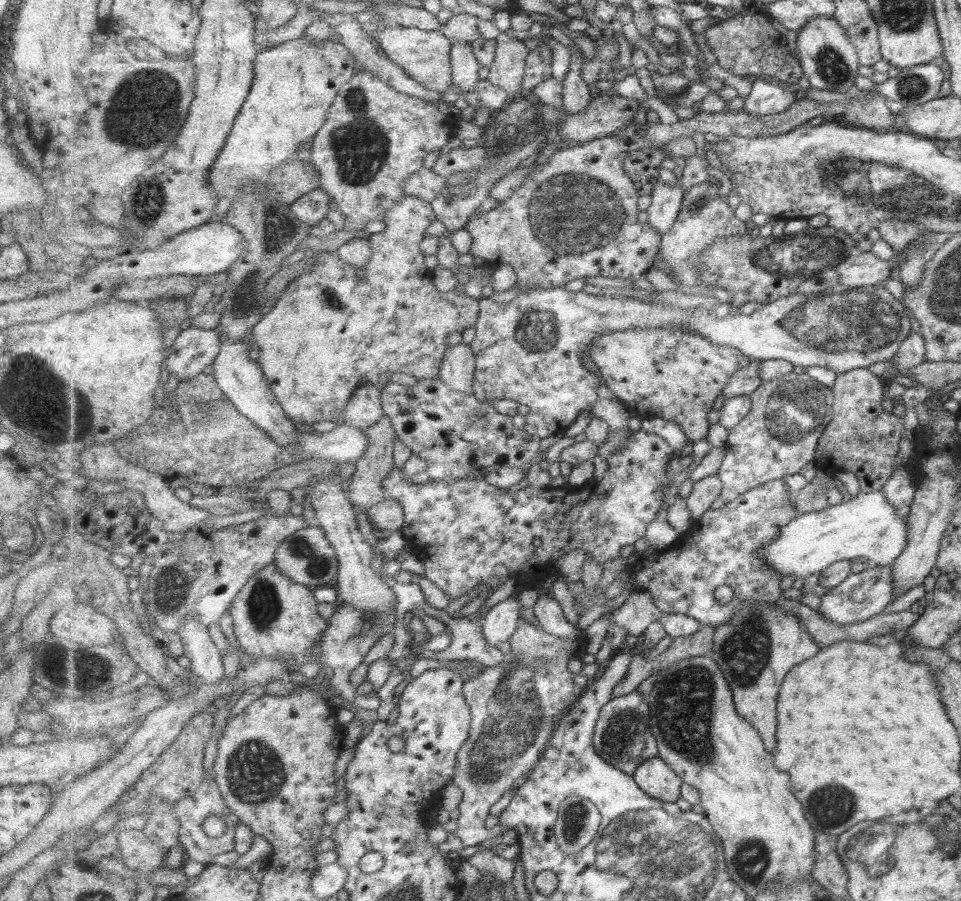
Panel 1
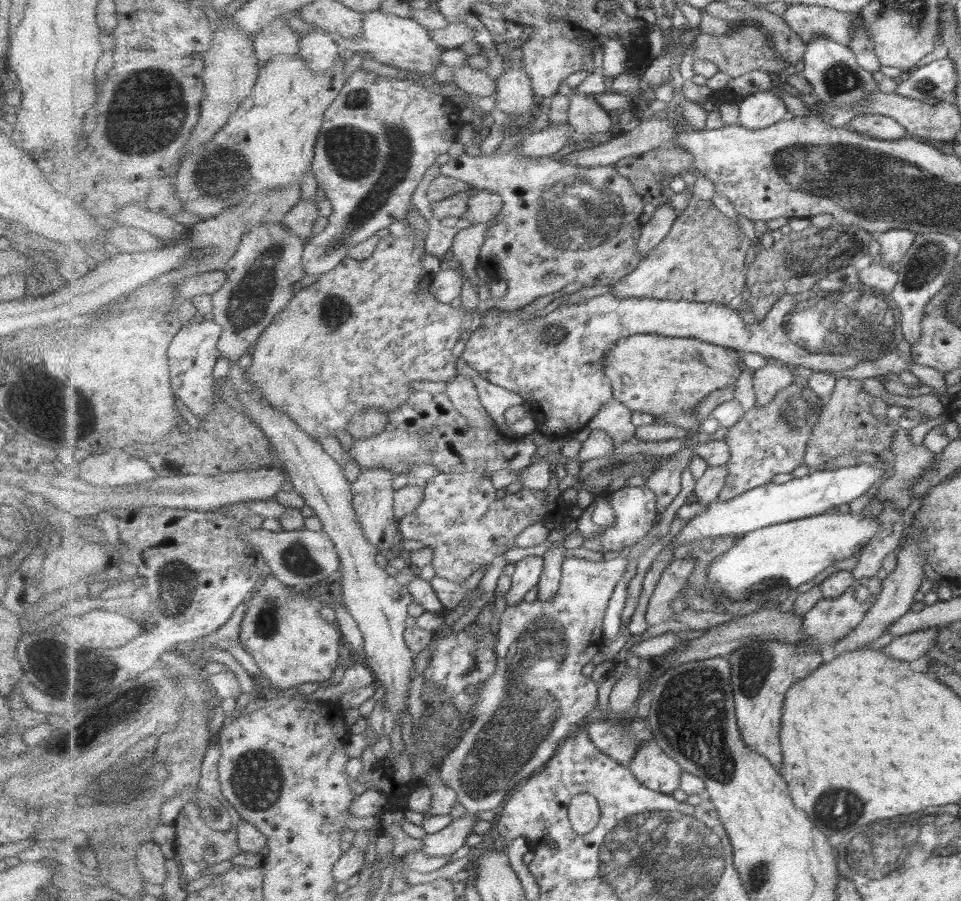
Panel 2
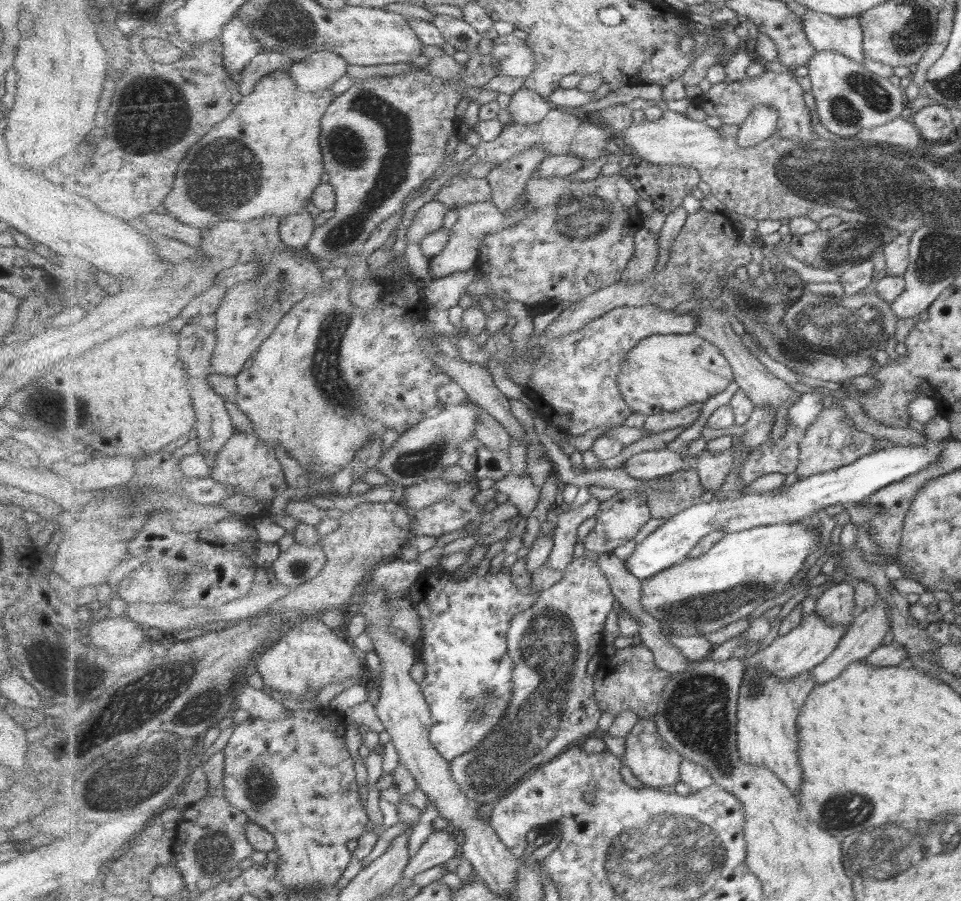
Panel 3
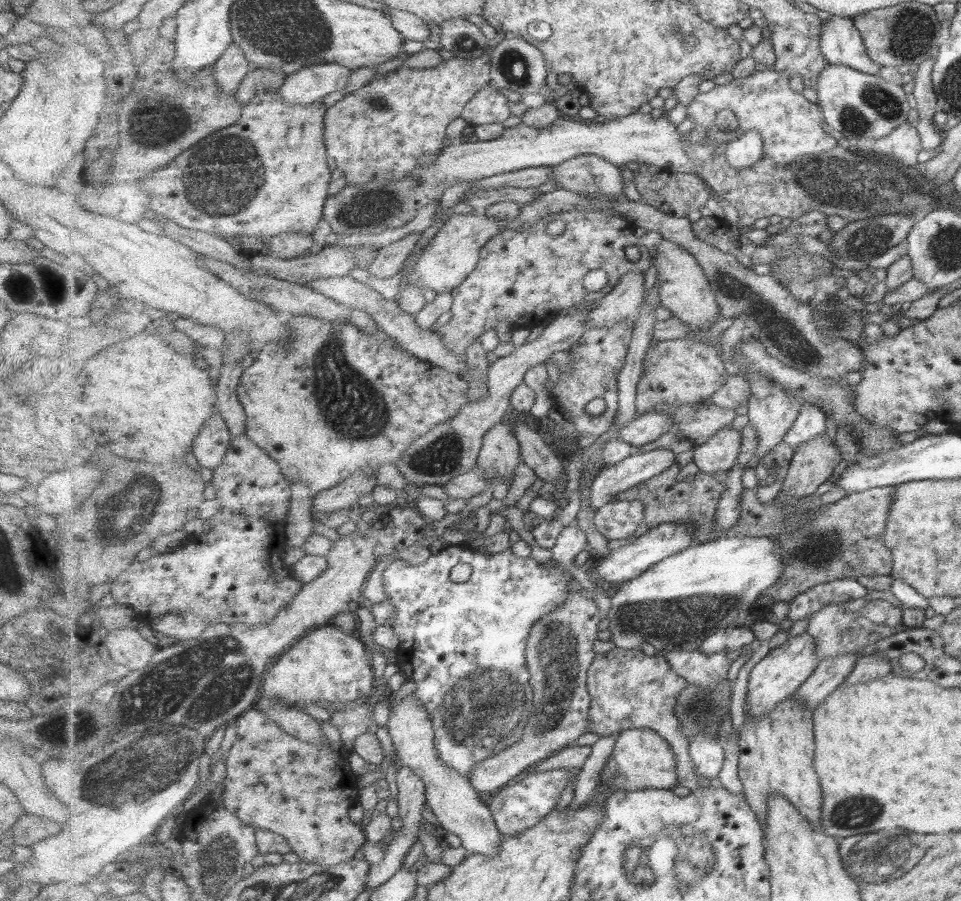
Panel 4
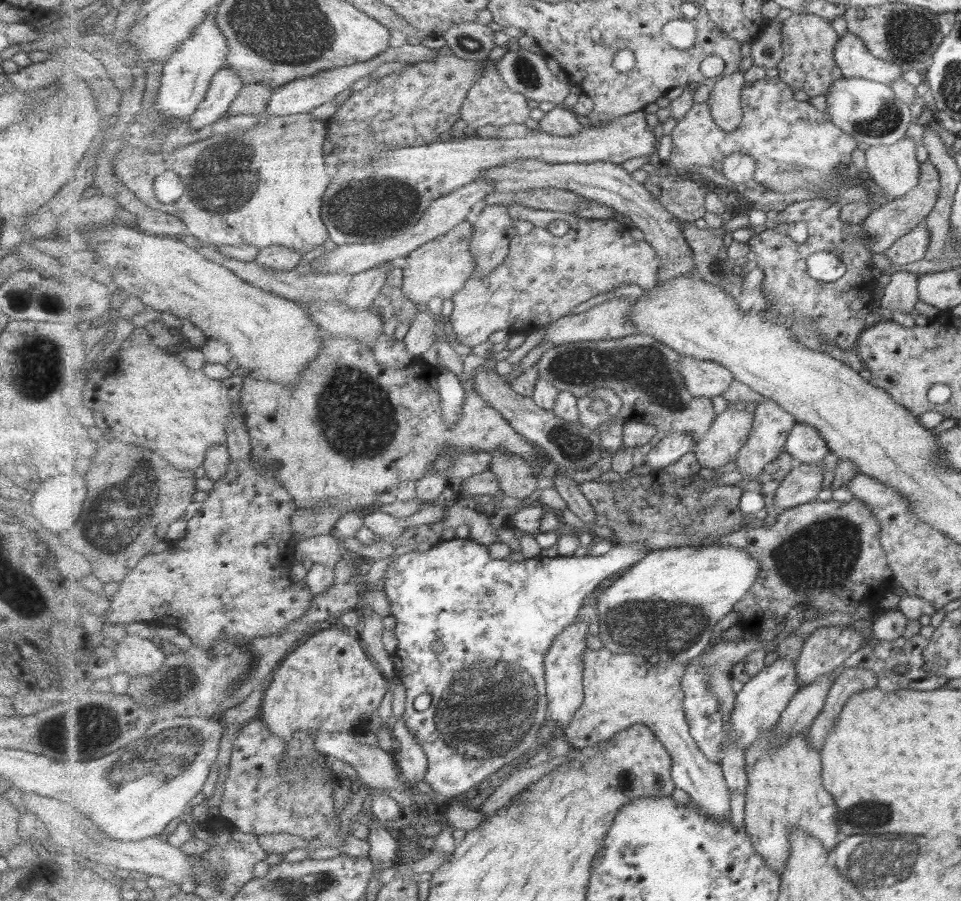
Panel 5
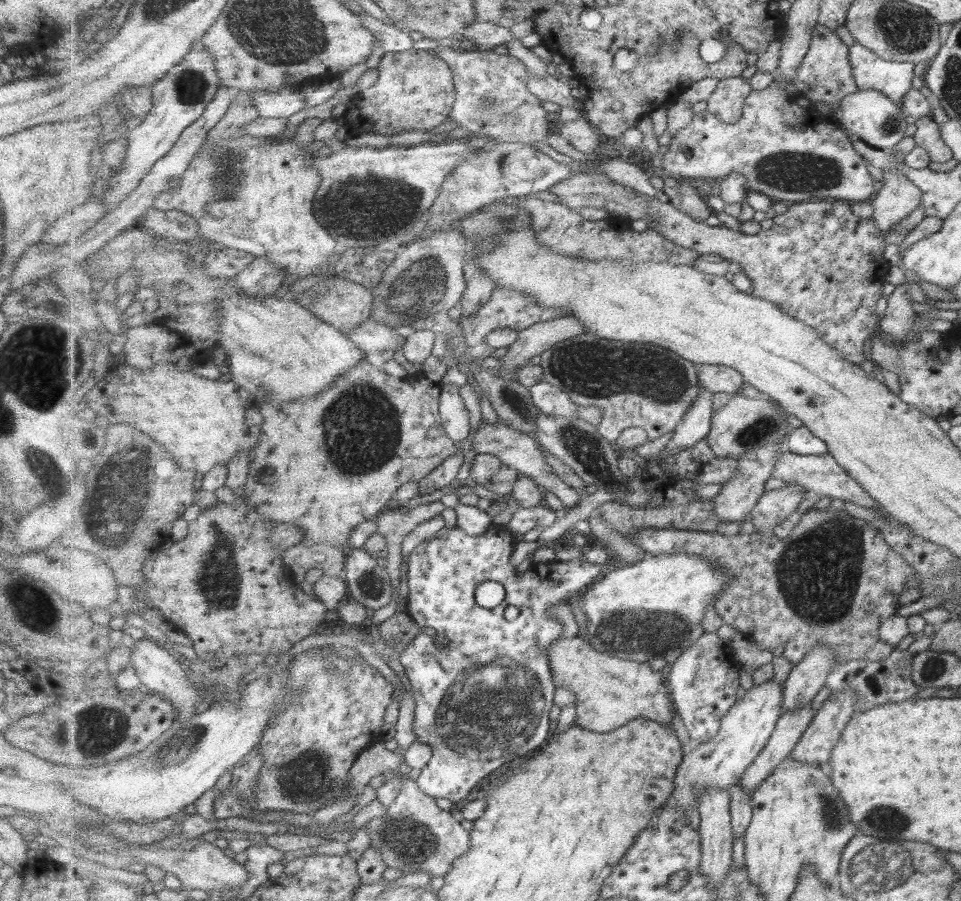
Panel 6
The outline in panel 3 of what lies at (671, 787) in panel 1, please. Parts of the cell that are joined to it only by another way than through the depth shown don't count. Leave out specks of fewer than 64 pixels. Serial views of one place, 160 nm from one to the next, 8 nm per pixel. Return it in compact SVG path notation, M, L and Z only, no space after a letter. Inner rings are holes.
M638 719L625 740L624 764L645 786L659 789L661 786L674 786L681 778L681 761L684 759L663 737L657 724L651 720Z

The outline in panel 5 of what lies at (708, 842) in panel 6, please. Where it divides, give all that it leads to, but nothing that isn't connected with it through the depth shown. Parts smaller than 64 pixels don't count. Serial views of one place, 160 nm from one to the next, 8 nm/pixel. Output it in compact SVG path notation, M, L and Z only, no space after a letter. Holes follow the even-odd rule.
M603 647L598 650L587 649L583 658L584 662L584 706L577 711L571 725L564 730L571 746L578 749L587 746L595 746L601 742L610 740L613 736L628 730L634 725L643 724L649 728L665 744L665 748L673 757L672 778L677 789L681 789L689 795L694 804L705 811L717 822L730 821L732 791L729 789L724 770L721 764L711 762L704 751L700 749L696 740L690 734L686 710L684 708L685 694L681 686L681 679L687 673L687 667L681 662L660 661L656 666L649 664L644 656L633 654L615 654Z

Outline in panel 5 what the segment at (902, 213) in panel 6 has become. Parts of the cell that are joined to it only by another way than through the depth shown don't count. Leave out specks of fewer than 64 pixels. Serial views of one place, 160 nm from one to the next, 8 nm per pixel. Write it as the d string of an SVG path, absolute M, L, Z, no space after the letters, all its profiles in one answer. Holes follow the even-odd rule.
M905 137L887 146L864 146L866 172L885 193L887 202L900 200L917 186L917 145L912 138Z

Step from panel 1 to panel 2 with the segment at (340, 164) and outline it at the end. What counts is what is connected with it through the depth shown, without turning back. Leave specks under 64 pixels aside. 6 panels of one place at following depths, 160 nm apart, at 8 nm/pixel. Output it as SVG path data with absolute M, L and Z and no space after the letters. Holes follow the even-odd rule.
M361 68L348 78L340 96L326 110L323 130L320 131L321 138L317 138L317 156L312 164L312 172L332 203L333 215L328 218L325 229L304 246L306 274L320 276L337 269L337 266L349 257L351 250L356 249L361 242L368 241L379 230L388 229L391 224L405 220L411 207L411 198L423 176L427 174L429 166L437 162L437 156L447 154L457 141L461 124L455 117L455 111L450 98L445 94L433 93L419 82L379 76L373 71L366 72Z

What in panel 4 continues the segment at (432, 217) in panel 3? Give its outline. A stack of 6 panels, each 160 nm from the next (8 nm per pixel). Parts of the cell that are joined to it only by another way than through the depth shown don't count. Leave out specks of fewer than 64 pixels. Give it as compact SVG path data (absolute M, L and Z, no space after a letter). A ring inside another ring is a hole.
M411 233L397 242L384 246L383 250L375 257L368 272L379 278L391 278L399 274L405 267L405 260L411 257L417 241L421 238L420 233Z

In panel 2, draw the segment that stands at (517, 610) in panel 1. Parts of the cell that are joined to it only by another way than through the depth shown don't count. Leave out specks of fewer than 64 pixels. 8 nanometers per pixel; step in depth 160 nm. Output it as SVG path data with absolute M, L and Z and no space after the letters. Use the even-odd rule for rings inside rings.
M530 555L515 563L511 588L506 592L506 606L517 606L523 602L525 594L538 586L544 571L544 557Z

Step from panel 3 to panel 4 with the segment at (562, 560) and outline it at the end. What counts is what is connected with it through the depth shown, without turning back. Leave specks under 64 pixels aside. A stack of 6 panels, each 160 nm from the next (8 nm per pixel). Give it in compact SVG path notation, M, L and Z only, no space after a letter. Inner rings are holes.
M657 448L643 453L637 452L635 455L625 458L622 462L615 465L609 465L595 476L592 482L590 504L593 508L600 509L604 504L614 500L614 496L627 489L640 485L642 482L657 476L660 472L672 468L677 460L675 452L668 448Z

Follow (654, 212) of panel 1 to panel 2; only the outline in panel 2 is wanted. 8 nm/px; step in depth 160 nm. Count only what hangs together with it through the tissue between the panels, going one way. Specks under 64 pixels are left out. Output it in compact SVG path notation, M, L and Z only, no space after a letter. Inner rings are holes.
M671 203L663 204L657 208L655 217L643 226L640 242L637 243L637 250L640 251L642 259L647 258L651 254L651 250L655 250L667 238L677 218Z

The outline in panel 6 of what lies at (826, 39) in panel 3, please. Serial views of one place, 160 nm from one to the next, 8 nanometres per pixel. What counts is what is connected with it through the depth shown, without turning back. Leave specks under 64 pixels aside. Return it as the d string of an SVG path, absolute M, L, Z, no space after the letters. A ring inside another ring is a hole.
M857 42L850 46L849 58L858 89L876 90L900 106L901 97L911 88L913 63L883 60Z

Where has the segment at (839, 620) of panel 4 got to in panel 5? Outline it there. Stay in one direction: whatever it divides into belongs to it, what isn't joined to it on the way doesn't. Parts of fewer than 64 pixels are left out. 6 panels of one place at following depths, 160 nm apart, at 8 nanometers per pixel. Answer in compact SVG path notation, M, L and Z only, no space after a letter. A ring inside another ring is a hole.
M830 625L819 627L805 637L802 653L797 659L797 682L800 688L807 688L809 684L815 684L815 680L821 676L831 674L835 668L839 668L845 660L857 653L857 649L863 645L864 638L857 630L845 625Z

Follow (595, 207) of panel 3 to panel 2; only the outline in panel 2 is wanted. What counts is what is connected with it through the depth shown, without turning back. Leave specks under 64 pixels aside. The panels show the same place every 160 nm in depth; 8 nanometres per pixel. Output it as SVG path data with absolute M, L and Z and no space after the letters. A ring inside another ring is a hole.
M512 150L509 153L500 153L494 151L492 154L480 153L477 156L469 156L469 154L462 154L458 157L450 157L449 161L440 167L440 175L447 177L459 178L464 182L469 183L477 190L489 190L493 193L499 194L504 206L500 213L500 219L493 228L489 228L489 232L485 234L485 245L483 246L483 252L481 252L480 266L486 271L487 276L492 279L503 279L507 281L508 291L502 300L497 300L497 308L501 308L503 311L514 313L514 311L520 310L529 306L533 300L541 298L541 296L549 296L549 294L555 294L559 290L563 290L567 284L573 284L573 282L581 282L583 286L609 286L621 282L621 279L628 277L635 269L637 269L642 263L640 251L637 250L637 243L640 242L643 226L641 225L641 218L644 214L644 199L637 194L637 190L633 187L629 178L625 178L616 169L615 165L609 166L573 166L565 158L555 159L553 157L539 157L539 158L527 158L522 157L516 150Z

